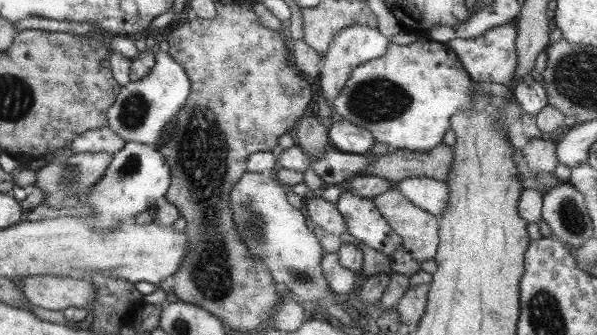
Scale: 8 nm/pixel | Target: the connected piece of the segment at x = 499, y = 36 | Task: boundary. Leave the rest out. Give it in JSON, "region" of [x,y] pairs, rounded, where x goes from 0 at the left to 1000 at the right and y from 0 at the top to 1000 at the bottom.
{"region":[[[853,69],[811,90],[807,104],[801,104],[794,116],[754,116],[744,131],[764,158],[764,170],[774,185],[776,203],[782,209],[791,248],[811,248],[812,254],[832,248],[851,257],[859,242],[858,224],[861,224],[868,179],[868,158],[863,146],[866,107],[868,93],[859,69]]]}

